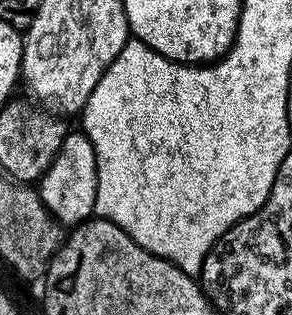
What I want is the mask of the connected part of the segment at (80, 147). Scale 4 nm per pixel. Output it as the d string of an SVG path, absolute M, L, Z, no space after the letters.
M82 130L69 131L64 137L60 153L52 159L46 174L38 181L38 191L48 213L61 225L75 226L84 223L96 211L96 191L98 190L98 166L94 146Z

